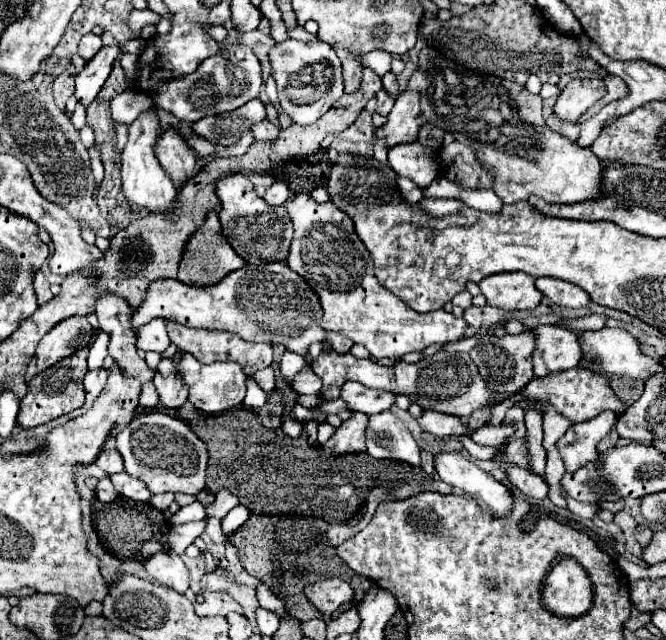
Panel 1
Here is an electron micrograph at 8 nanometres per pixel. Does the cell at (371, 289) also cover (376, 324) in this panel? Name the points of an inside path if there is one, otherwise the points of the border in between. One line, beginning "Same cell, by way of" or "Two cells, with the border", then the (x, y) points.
Same cell, by way of (372, 310)

